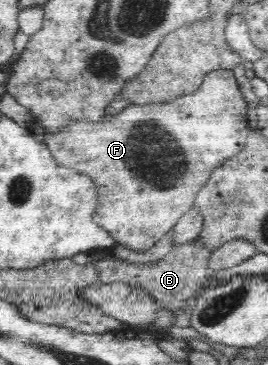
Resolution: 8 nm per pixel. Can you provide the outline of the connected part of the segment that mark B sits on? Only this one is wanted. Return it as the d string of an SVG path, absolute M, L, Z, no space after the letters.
M195 237L189 243L175 246L167 257L152 263L127 263L117 259L107 248L89 251L87 255L95 254L97 256L97 260L89 263L99 270L99 281L102 283L113 283L113 281L128 283L150 294L160 307L175 311L185 307L186 301L190 297L197 296L207 286L208 277L212 273L212 270L208 268L211 252L198 241L198 237Z

